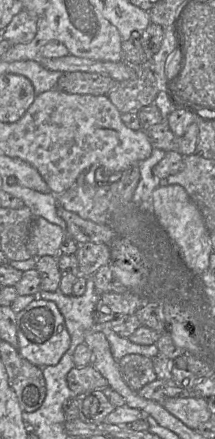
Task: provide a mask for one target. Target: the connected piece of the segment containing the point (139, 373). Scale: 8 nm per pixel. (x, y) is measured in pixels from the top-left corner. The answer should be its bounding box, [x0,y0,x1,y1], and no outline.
[118,354,157,391]

